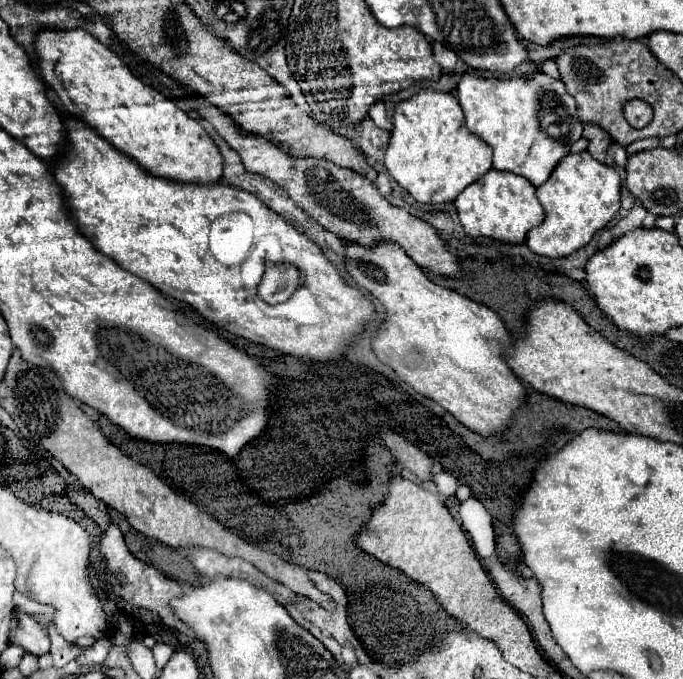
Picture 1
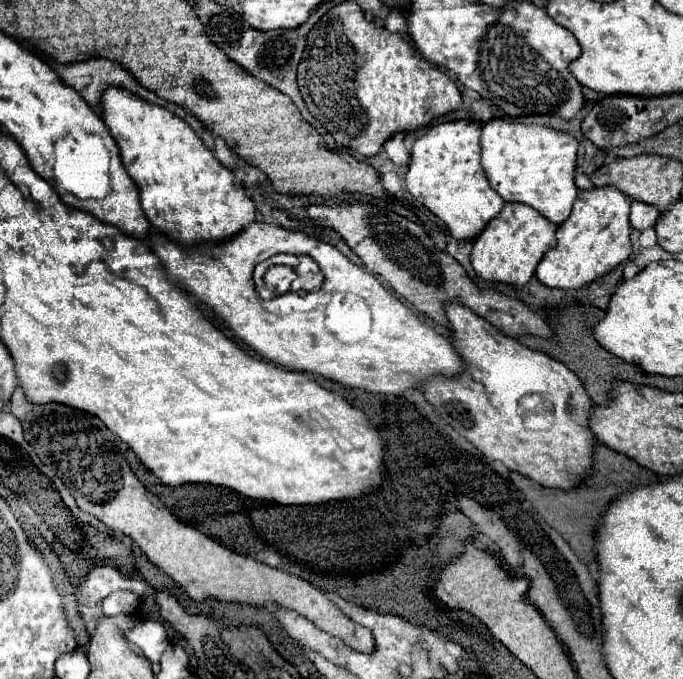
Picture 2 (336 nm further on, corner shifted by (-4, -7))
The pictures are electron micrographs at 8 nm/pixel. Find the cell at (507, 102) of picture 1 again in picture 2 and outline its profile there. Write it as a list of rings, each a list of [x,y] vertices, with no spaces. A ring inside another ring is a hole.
[[[500,117],[482,123],[480,147],[486,177],[504,201],[526,203],[554,225],[560,225],[570,215],[578,193],[574,185],[578,141],[570,133],[546,125],[524,125],[510,117]]]

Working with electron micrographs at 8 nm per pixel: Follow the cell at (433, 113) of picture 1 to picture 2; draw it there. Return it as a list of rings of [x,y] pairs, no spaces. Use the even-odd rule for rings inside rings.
[[[480,121],[438,123],[414,141],[406,173],[406,189],[436,217],[440,217],[454,239],[474,239],[482,227],[500,213],[504,201],[490,187],[480,165]]]

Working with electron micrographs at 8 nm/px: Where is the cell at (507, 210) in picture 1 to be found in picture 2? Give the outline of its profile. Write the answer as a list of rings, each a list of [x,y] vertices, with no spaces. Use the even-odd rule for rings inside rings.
[[[506,203],[502,211],[488,221],[482,233],[474,239],[472,245],[472,267],[482,279],[496,279],[502,283],[524,285],[536,271],[538,261],[544,257],[548,249],[556,245],[556,227],[546,217],[526,203]]]

